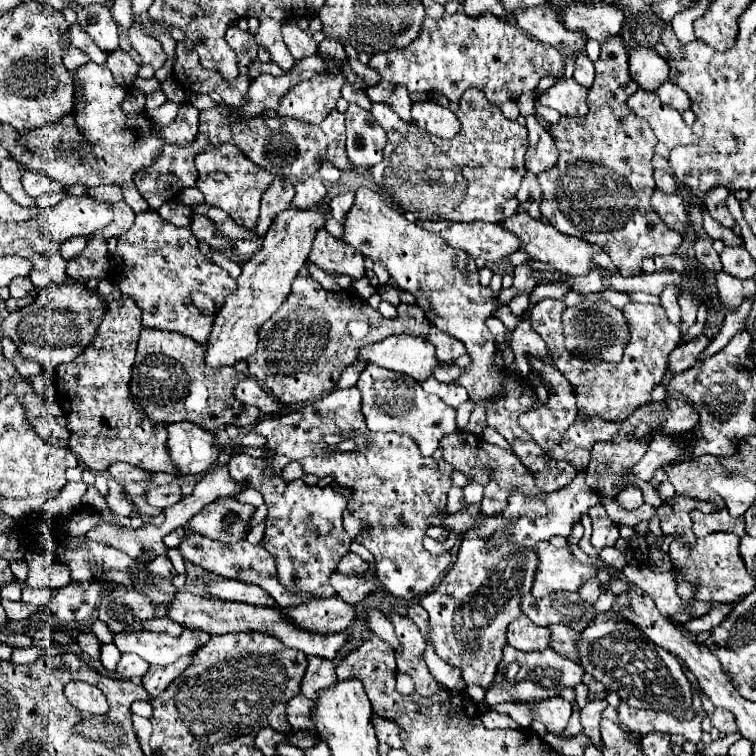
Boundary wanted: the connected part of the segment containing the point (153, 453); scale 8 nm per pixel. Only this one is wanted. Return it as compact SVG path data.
M130 296L112 300L96 340L70 364L56 369L55 385L70 430L68 448L94 472L106 472L114 462L128 462L148 472L176 472L166 440L166 422L152 422L130 394L130 378L140 338L142 316Z

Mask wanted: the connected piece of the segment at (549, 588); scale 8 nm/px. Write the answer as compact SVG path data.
M540 542L536 552L540 556L540 568L536 572L532 596L542 598L556 590L578 592L586 580L596 578L596 564L576 560L568 546L556 548L550 542Z

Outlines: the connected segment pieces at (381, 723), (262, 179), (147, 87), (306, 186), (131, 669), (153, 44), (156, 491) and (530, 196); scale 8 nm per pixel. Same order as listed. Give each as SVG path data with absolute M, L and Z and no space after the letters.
M374 716L374 728L376 728L376 736L380 742L388 742L392 748L402 748L402 740L400 740L400 728L396 722L392 720L384 720L380 716Z
M234 144L210 146L208 150L200 152L196 156L196 168L198 168L196 188L204 194L206 204L222 208L240 226L246 226L246 228L256 226L256 216L260 210L260 196L264 194L264 188L268 188L268 184L276 178L272 176L272 172L264 172L262 168L258 168Z
M136 75L133 80L133 87L142 90L146 94L150 94L156 90L161 89L161 82L156 78L152 77L150 79L143 79Z
M312 176L308 180L296 180L294 186L296 186L296 196L292 200L294 210L312 210L326 196L326 188L318 176Z
M122 654L118 666L116 666L116 674L120 678L142 678L148 672L148 664L144 664L144 660L140 660L140 656L136 654Z
M134 24L134 26L128 30L128 36L130 36L132 48L140 54L140 58L142 58L144 64L152 66L154 70L160 70L160 68L166 64L168 56L166 56L166 52L162 50L160 42L156 42L156 40L150 38L150 36L144 36L144 34L142 34L142 28L140 28L138 24Z
M148 484L146 486L146 502L154 508L166 510L172 504L176 504L182 498L180 486L178 484L168 484L168 486L156 486L156 484Z
M534 174L524 176L516 198L520 202L522 212L528 212L532 218L540 218L540 186Z

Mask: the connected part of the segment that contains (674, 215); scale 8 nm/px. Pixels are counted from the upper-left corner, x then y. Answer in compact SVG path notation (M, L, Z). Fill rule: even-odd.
M654 190L650 204L670 228L676 228L678 232L686 232L690 220L688 220L686 202L680 194L664 194L662 190Z

